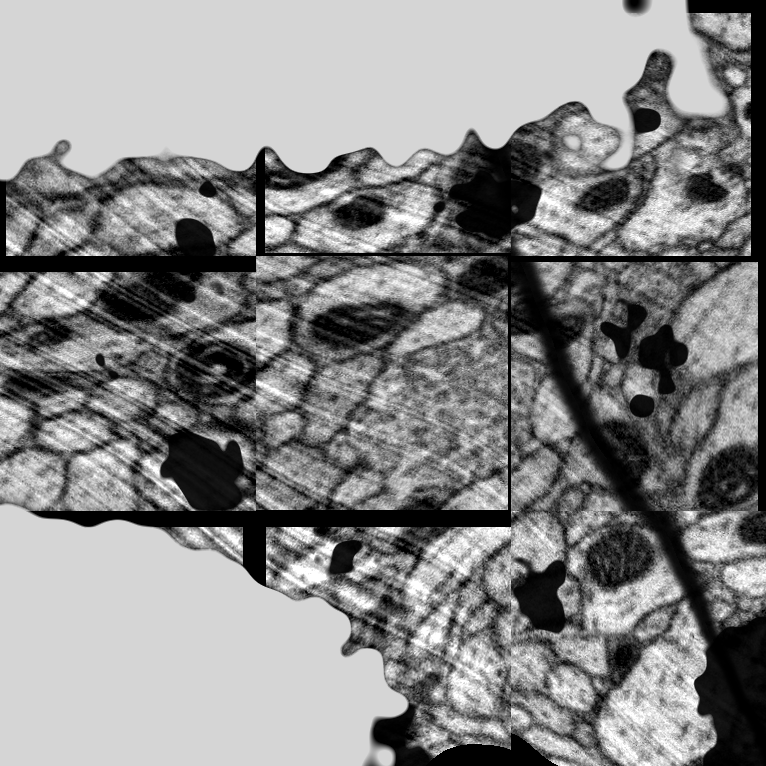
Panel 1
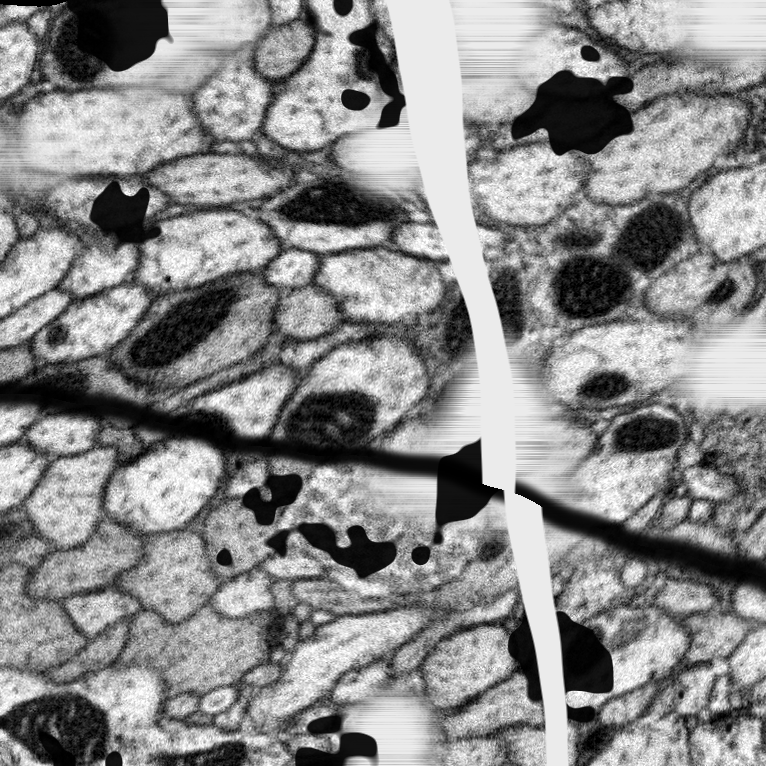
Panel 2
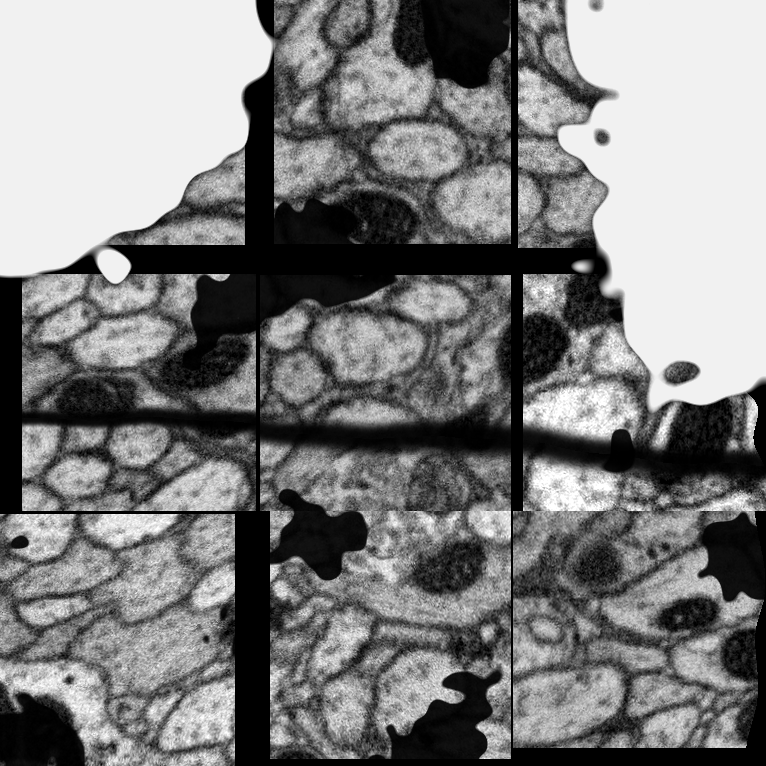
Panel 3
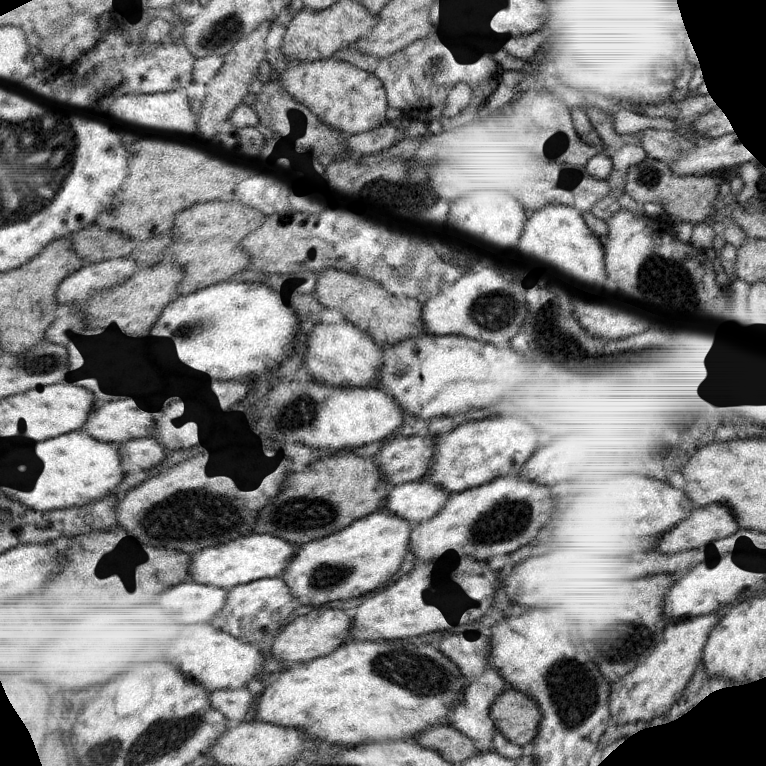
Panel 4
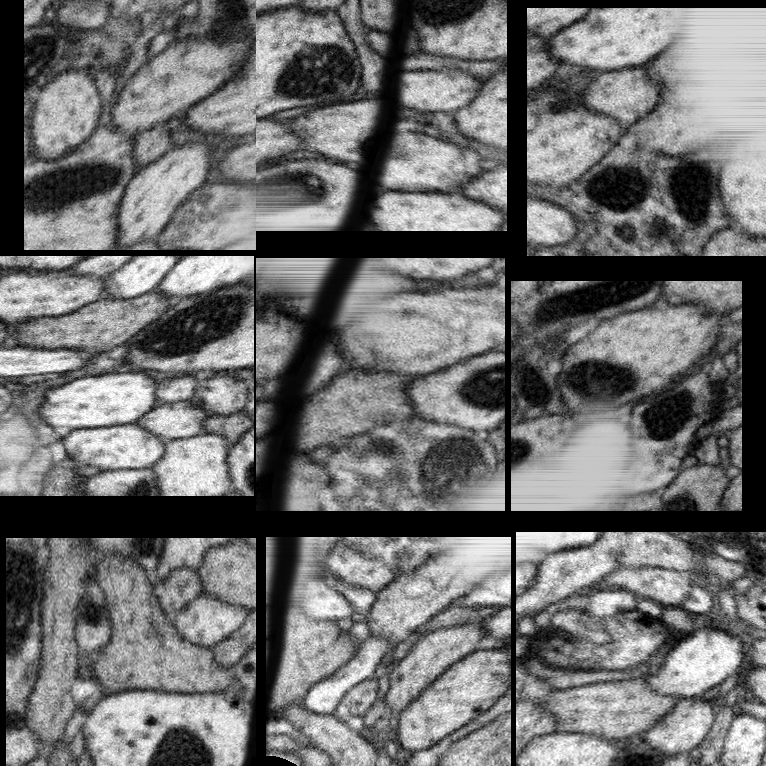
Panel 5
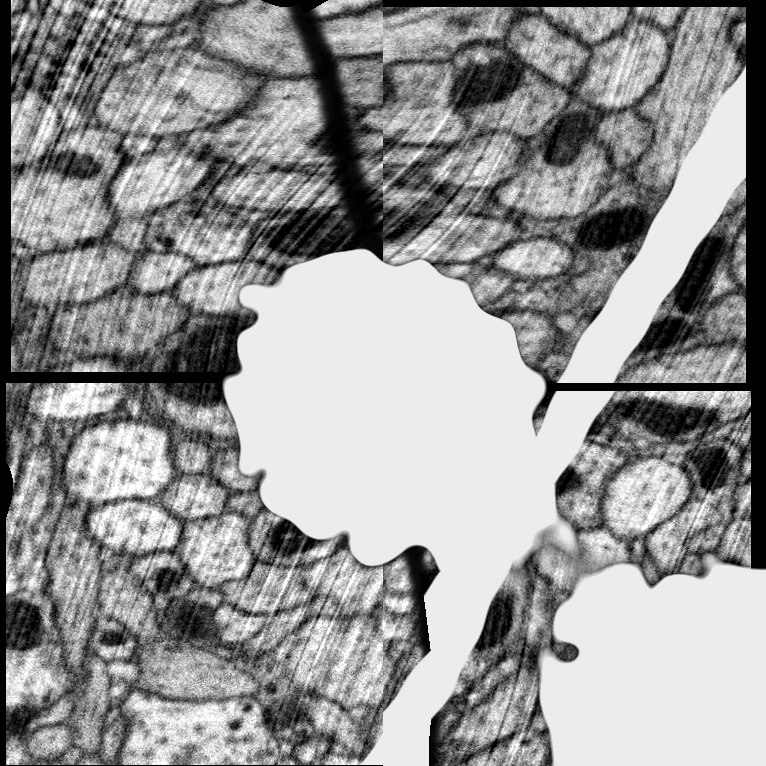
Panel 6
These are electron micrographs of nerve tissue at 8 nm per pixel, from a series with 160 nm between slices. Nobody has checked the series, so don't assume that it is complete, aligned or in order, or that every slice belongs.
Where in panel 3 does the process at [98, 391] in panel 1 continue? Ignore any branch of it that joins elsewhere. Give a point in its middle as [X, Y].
[133, 443]

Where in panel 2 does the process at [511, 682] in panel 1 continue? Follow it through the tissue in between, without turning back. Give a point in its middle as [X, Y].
[465, 761]

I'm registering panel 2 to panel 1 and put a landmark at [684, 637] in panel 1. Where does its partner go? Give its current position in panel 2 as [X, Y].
[641, 723]

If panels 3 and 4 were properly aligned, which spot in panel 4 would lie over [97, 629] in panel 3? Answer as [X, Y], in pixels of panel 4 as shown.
[114, 237]

